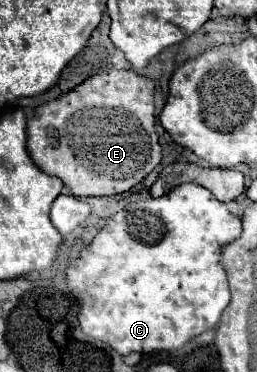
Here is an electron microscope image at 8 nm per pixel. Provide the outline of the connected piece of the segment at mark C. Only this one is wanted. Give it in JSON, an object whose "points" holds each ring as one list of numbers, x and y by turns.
{"points":[[183,183,183,185,175,187,171,193,163,195,163,197,157,197,157,199,149,197,149,199,141,199,141,201,129,203,123,211,119,211,115,217,109,219,109,223,99,231,99,235,81,251,79,259,67,269,67,285,69,285,71,293,81,299,79,325,81,325,83,333,93,337,93,339,99,339,99,341,111,345,117,353,127,355,131,351,153,353,153,351,181,349,193,337,201,335,207,329,213,329,217,325,223,309,229,305,229,285,227,285,227,275,223,271,219,253,221,253,221,247,225,247,235,237,239,237,239,233,241,233,241,219,237,215,233,215,227,209,225,203,217,201,211,191,207,191,207,189,203,189,201,185,195,185,195,183]]}

